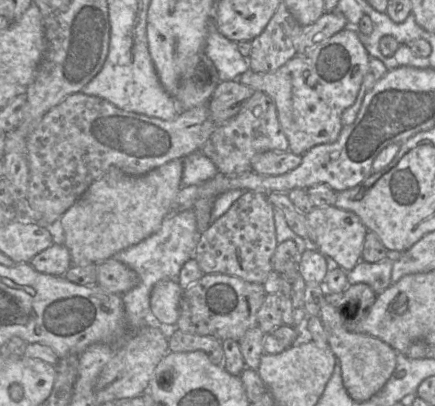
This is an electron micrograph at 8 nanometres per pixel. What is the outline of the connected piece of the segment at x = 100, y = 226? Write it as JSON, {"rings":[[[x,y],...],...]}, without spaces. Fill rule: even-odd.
{"rings":[[[177,159],[141,176],[131,176],[118,168],[111,168],[95,180],[60,218],[65,235],[64,245],[70,252],[72,265],[85,266],[106,261],[156,232],[163,220],[173,213],[173,201],[182,187],[182,172],[182,159]]]}

